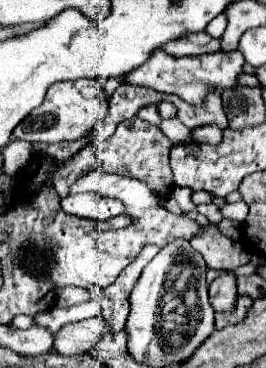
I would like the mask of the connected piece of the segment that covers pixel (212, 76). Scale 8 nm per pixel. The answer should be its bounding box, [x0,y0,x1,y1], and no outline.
[125,49,243,105]

